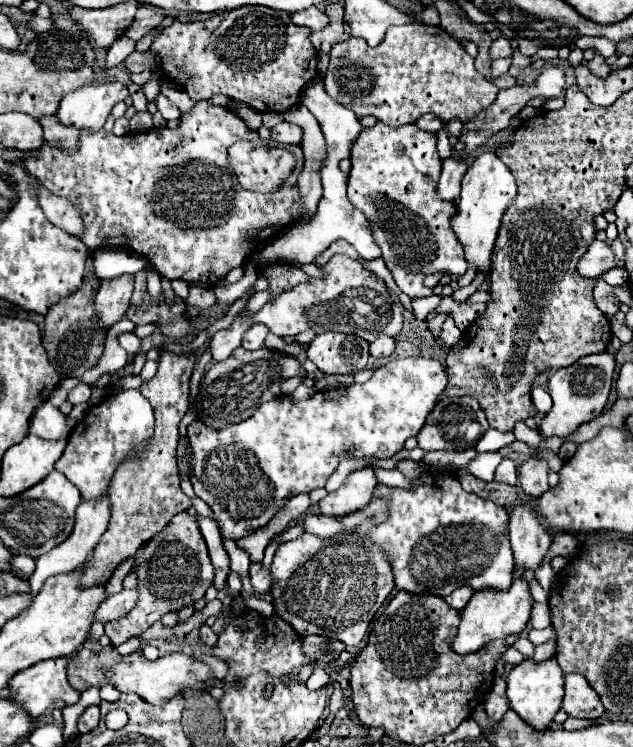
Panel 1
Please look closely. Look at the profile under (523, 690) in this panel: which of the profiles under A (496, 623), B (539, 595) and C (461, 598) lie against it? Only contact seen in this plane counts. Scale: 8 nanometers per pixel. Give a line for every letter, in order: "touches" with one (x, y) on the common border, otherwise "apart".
A: apart
B: apart
C: apart

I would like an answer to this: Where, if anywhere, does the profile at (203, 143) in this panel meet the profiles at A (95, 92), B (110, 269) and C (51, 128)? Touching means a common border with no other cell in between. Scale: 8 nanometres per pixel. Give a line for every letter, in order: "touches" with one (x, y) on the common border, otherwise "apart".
A: touches (90, 129)
B: touches (123, 250)
C: touches (62, 145)

